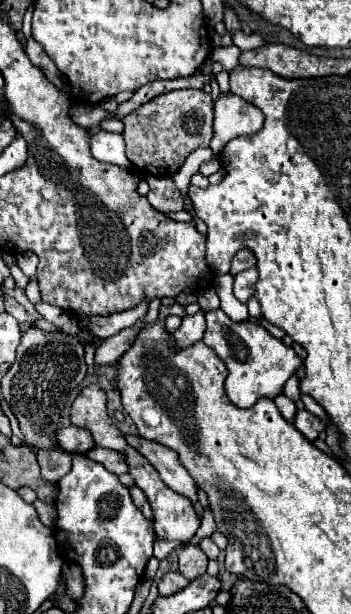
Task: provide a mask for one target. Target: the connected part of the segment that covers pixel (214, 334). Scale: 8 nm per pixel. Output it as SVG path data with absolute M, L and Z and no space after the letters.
M220 308L206 312L206 332L202 342L210 346L216 356L226 364L228 376L224 382L226 396L240 408L250 408L262 396L274 398L282 392L284 382L296 372L302 364L292 348L288 348L282 340L274 338L264 326L246 322L232 322Z

